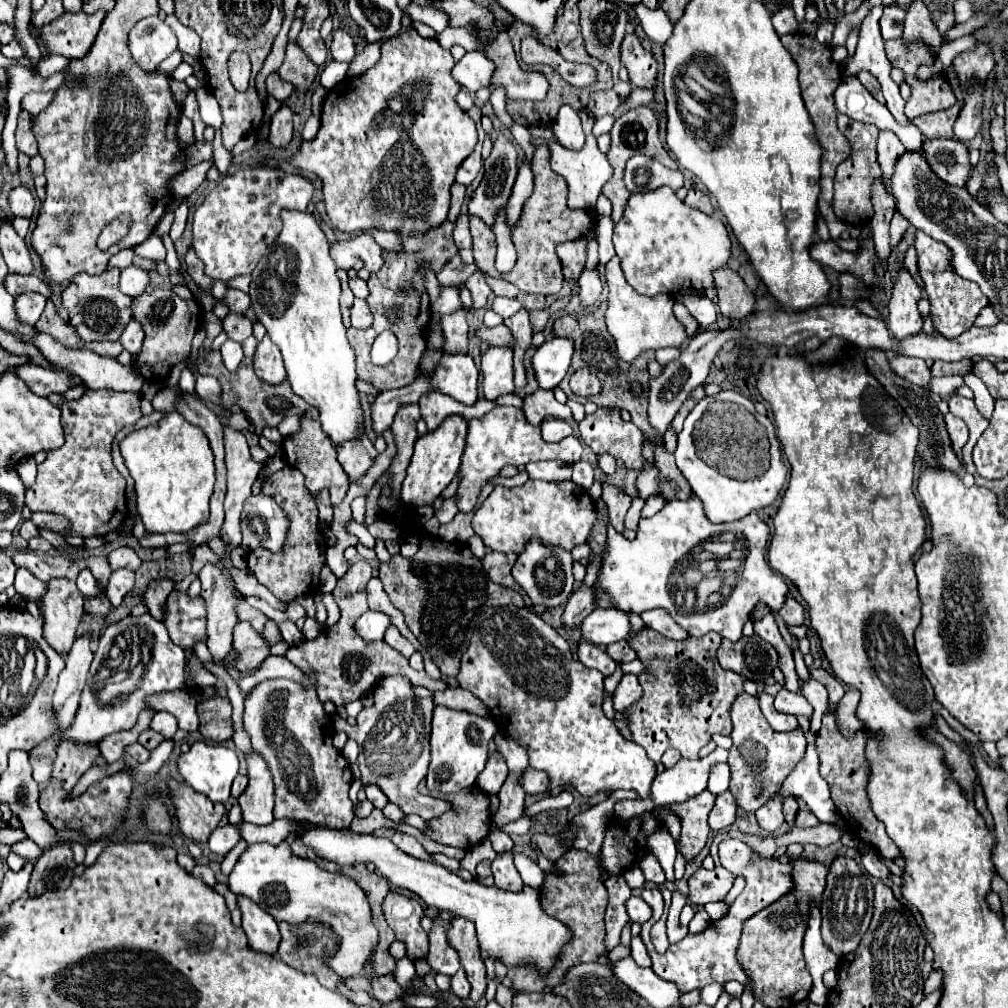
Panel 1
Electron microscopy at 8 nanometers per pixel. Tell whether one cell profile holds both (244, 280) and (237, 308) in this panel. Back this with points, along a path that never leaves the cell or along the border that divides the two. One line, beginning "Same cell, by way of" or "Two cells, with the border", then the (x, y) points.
Two cells, with the border (229, 288), (241, 290), (241, 292), (246, 292), (248, 294)

